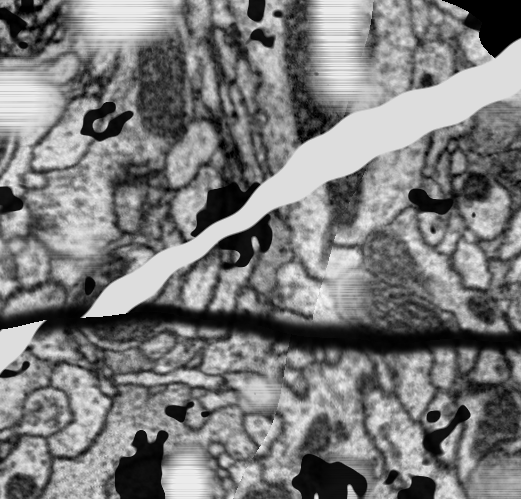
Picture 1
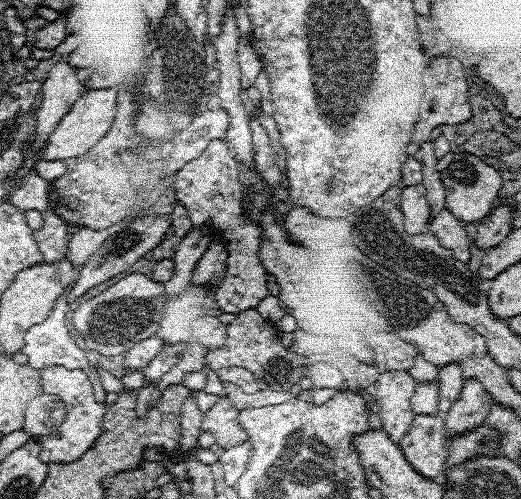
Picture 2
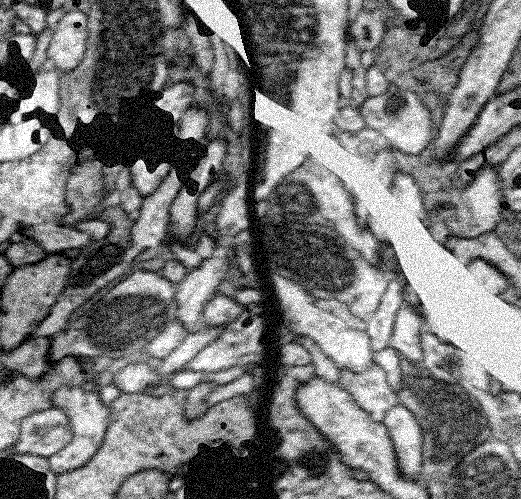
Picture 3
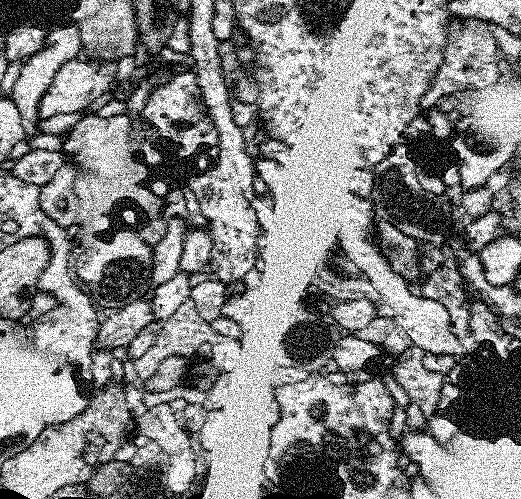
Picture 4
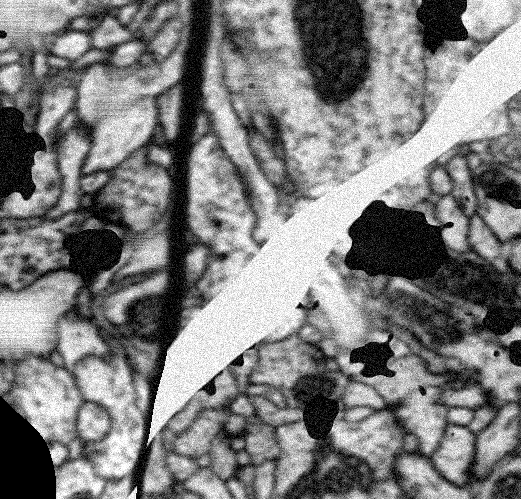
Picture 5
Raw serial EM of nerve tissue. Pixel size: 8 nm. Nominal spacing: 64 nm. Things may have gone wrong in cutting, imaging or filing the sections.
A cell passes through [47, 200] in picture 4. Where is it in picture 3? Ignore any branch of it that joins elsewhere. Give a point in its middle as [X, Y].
[21, 253]

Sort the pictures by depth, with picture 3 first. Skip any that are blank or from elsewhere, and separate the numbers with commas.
3, 1, 2, 5, 4

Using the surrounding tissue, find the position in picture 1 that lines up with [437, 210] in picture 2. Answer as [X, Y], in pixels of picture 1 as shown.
[454, 234]

